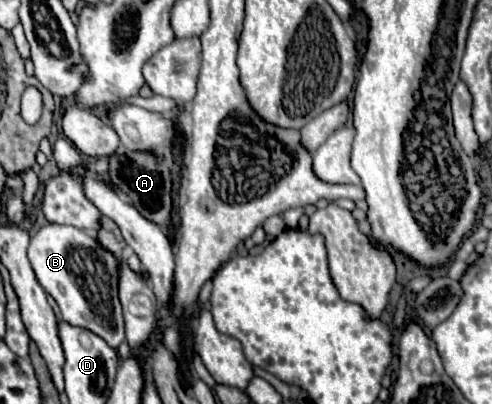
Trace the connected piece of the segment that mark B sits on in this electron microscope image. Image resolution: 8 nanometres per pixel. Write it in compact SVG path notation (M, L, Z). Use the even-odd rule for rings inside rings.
M48 224L46 228L40 228L36 236L32 236L28 260L34 268L40 286L46 290L46 294L50 294L56 300L60 308L60 318L64 322L98 334L112 348L120 346L120 342L124 340L124 318L118 300L118 260L114 260L114 256L110 256L110 252L106 252L106 248L98 244L96 234L88 234L74 226ZM90 274L98 274L98 292L96 280L94 284L88 280ZM78 276L84 276L84 280L78 280Z

